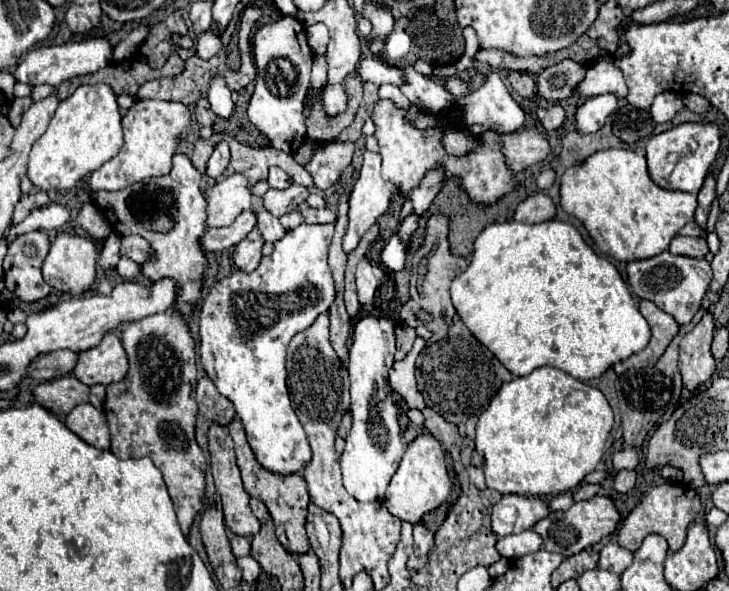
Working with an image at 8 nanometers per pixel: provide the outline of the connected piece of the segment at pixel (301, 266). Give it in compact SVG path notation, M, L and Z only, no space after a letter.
M300 224L286 232L282 240L274 244L274 252L260 260L260 266L252 272L232 270L230 276L216 282L200 308L200 360L216 384L218 392L226 396L234 408L236 416L242 420L248 442L256 460L270 472L294 474L302 472L310 462L312 452L290 406L290 396L286 388L286 348L294 334L306 330L320 314L326 314L336 300L334 280L328 268L328 246L334 234L334 224Z

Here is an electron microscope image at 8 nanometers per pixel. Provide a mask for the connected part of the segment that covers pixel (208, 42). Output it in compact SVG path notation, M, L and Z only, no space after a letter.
M204 32L204 34L198 38L198 56L200 56L202 60L210 60L218 50L220 50L220 38L218 38L218 36L212 36L210 32L208 32L208 34Z

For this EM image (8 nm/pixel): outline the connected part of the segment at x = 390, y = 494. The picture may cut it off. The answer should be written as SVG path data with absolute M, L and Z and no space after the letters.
M424 432L414 442L408 444L402 462L386 490L384 504L400 520L420 522L420 518L426 512L438 508L448 498L450 490L452 490L452 482L446 472L446 454L442 450L442 444L430 432Z

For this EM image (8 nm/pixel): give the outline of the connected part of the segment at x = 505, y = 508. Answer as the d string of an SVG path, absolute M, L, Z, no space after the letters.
M508 494L492 508L492 530L496 536L508 536L530 530L538 520L550 514L548 504L540 498Z

